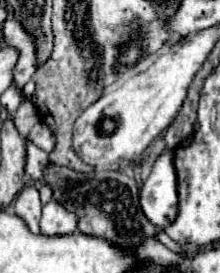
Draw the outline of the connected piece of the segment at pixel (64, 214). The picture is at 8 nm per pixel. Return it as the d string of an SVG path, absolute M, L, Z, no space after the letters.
M51 200L45 208L43 208L43 216L41 216L41 234L43 236L65 236L65 234L73 234L77 220L75 216L71 216L71 212L67 212L61 204L55 204L55 200Z

